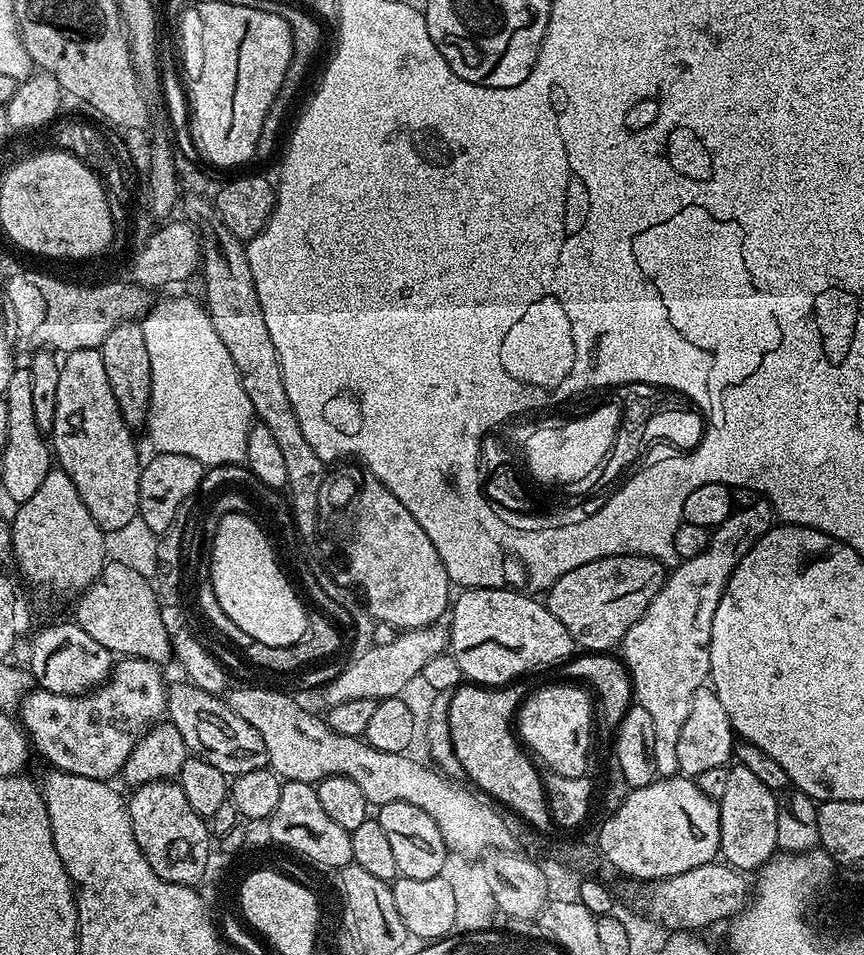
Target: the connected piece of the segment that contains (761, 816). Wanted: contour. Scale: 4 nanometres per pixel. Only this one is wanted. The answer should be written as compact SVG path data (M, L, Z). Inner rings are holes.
M733 763L728 768L726 778L726 790L719 800L720 806L720 850L719 855L723 863L739 870L741 873L755 873L764 867L773 856L777 855L778 849L778 806L776 801L777 793L772 792L768 787L753 774L746 770L746 766Z

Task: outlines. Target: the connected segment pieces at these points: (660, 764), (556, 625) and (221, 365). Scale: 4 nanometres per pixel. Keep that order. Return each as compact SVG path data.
M761 499L752 506L735 509L726 522L713 529L709 535L708 547L700 551L694 558L683 560L669 571L665 577L662 590L648 604L646 614L630 630L626 630L622 641L622 659L628 675L632 677L634 700L642 706L642 710L654 718L654 742L652 743L652 761L656 767L657 777L674 776L680 772L678 766L678 737L682 734L682 722L686 722L686 714L690 714L690 702L699 688L705 687L710 676L710 634L714 622L714 610L718 610L718 602L729 584L730 574L773 527L775 512L771 501Z
M466 588L461 596L451 601L450 617L452 624L447 625L450 655L460 667L460 675L465 681L485 686L508 686L511 680L548 668L574 652L574 645L566 626L550 614L547 603L540 604L535 595L525 594L510 588Z
M174 294L165 300L157 299L149 308L147 316L143 317L144 333L146 334L146 350L150 350L150 370L152 371L152 397L148 407L148 418L146 429L148 428L148 440L153 444L156 452L166 454L186 454L205 466L212 464L240 464L246 461L246 442L254 423L254 413L250 406L250 398L246 398L246 390L242 390L242 382L238 370L234 366L234 358L230 358L230 350L222 346L222 338L218 338L218 330L214 330L212 318L208 314L208 309L199 299L192 299L189 296Z

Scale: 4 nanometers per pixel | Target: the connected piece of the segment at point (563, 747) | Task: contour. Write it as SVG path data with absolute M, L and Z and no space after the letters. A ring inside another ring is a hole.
M552 684L549 688L538 689L525 700L523 697L518 708L518 736L523 747L537 761L540 759L543 767L558 770L558 774L563 774L565 778L578 778L589 771L593 697L583 687L580 688L572 684Z

